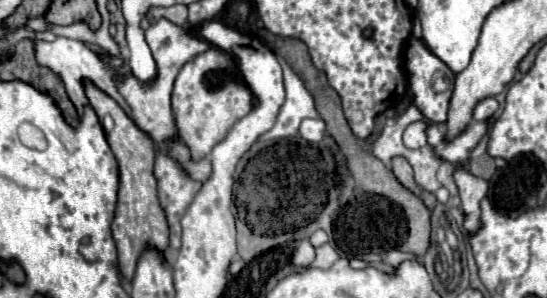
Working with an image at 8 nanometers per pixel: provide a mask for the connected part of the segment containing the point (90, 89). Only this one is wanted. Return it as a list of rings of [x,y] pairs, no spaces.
[[[86,82],[86,96],[94,108],[94,112],[100,118],[100,124],[106,132],[108,144],[118,160],[120,170],[120,188],[118,188],[118,202],[116,202],[116,214],[112,222],[112,236],[116,240],[118,248],[118,264],[120,272],[126,280],[132,280],[138,256],[144,248],[160,248],[164,250],[168,246],[168,224],[166,216],[160,208],[158,194],[156,194],[156,178],[154,178],[154,142],[126,116],[126,112],[102,90],[98,90],[94,84]]]

